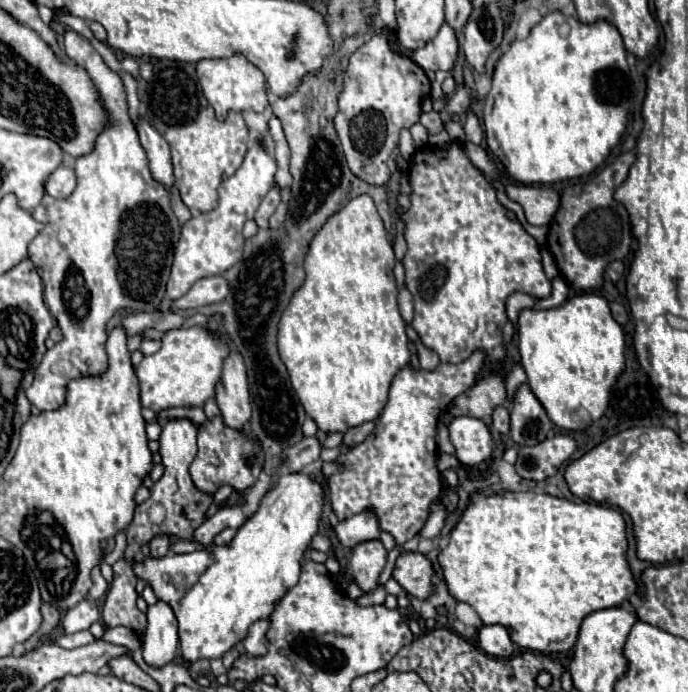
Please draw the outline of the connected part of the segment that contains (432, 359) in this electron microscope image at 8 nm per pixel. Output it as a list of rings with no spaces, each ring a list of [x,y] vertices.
[[[421,342],[416,343],[420,367],[423,370],[435,370],[439,366],[439,356],[433,350],[427,350]]]

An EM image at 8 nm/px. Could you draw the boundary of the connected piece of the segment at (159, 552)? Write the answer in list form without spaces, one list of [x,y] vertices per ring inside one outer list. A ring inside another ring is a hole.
[[[165,536],[153,538],[153,540],[151,540],[151,554],[149,554],[149,556],[151,556],[151,558],[163,558],[163,556],[167,556],[169,546],[171,546],[171,542],[165,540]]]

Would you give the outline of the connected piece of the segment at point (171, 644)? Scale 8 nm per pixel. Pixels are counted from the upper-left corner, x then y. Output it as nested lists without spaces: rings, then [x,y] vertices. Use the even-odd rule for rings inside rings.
[[[157,602],[147,610],[147,630],[143,634],[143,658],[149,666],[161,668],[175,660],[179,636],[177,618],[165,602]]]

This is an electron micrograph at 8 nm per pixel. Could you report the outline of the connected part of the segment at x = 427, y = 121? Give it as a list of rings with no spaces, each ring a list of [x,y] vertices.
[[[431,110],[431,112],[423,112],[421,118],[419,118],[419,122],[427,128],[429,134],[437,134],[437,132],[443,130],[443,120],[439,118],[439,112],[435,112],[435,110]]]

